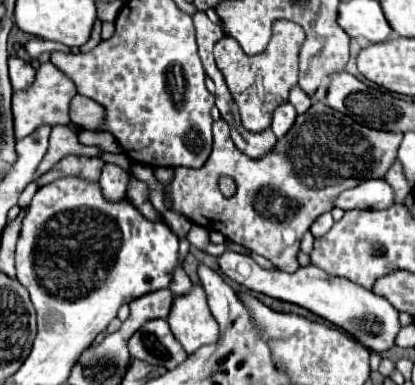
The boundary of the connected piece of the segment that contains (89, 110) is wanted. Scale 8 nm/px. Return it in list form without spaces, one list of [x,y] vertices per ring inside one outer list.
[[[75,95],[71,99],[71,121],[81,125],[82,129],[101,131],[105,121],[105,109],[93,99]]]

